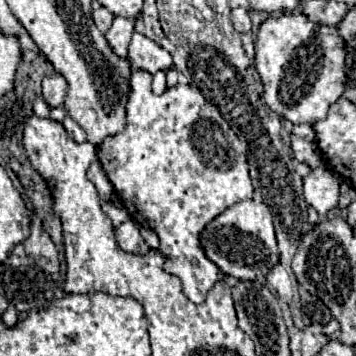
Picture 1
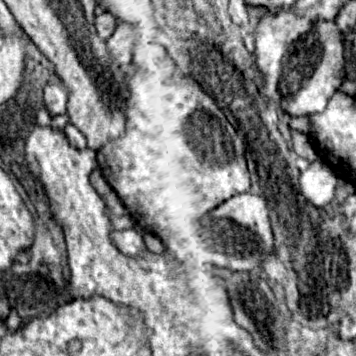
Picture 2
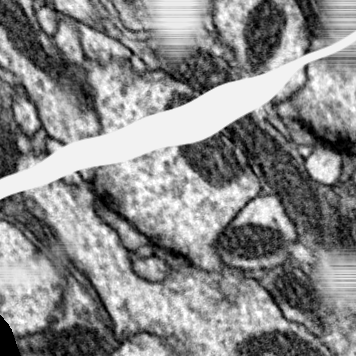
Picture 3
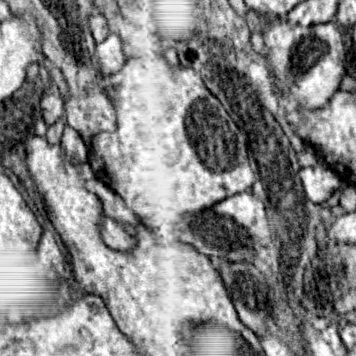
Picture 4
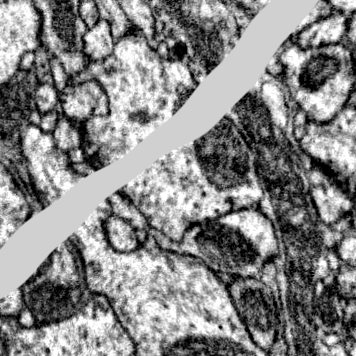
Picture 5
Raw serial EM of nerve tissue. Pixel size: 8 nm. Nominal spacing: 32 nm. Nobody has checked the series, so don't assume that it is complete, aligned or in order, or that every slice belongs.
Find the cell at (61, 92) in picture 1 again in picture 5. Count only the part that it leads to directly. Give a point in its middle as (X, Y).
(47, 95)

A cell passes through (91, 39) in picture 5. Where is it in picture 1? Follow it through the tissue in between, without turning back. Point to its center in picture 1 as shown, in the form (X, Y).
(123, 29)

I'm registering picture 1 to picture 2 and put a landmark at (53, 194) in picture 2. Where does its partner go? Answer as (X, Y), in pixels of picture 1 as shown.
(51, 188)

